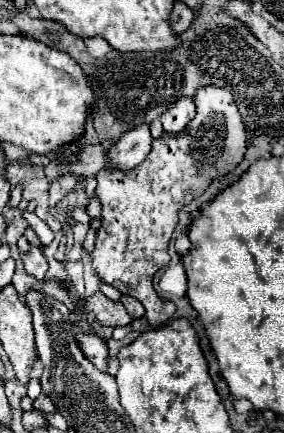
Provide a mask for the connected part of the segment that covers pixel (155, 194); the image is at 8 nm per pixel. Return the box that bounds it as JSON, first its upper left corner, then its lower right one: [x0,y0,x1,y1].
[92,85,246,327]

